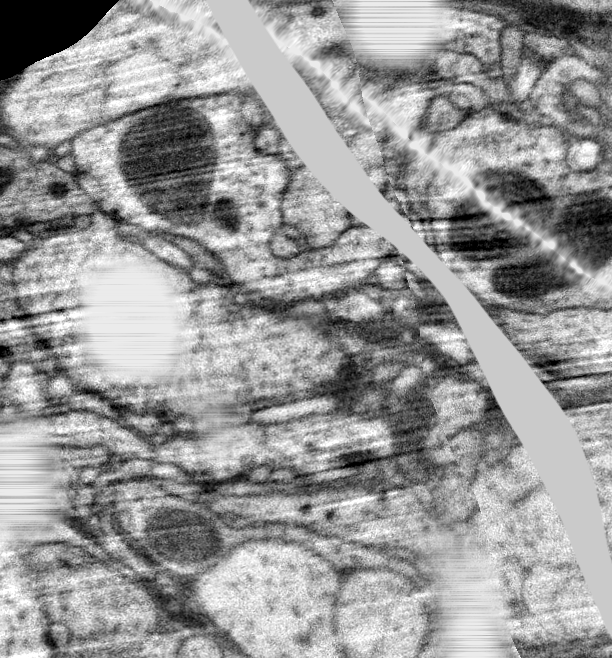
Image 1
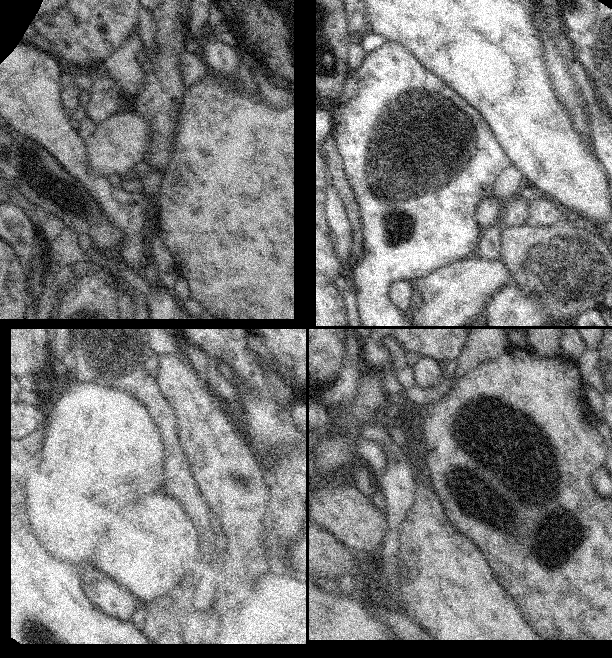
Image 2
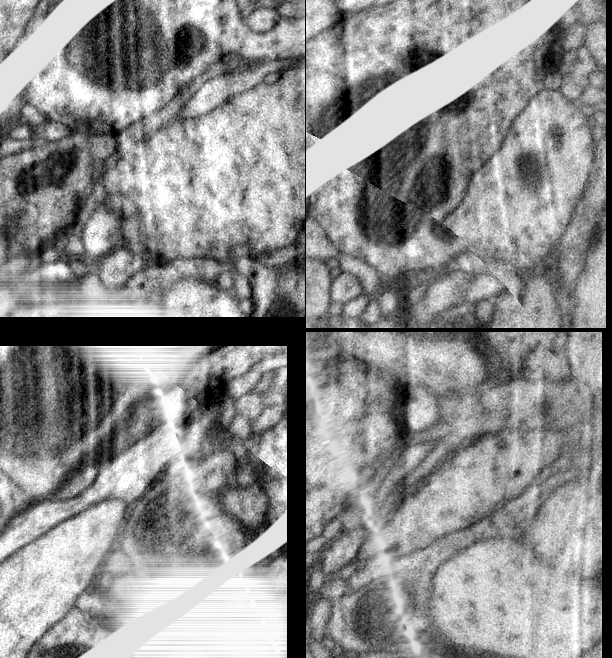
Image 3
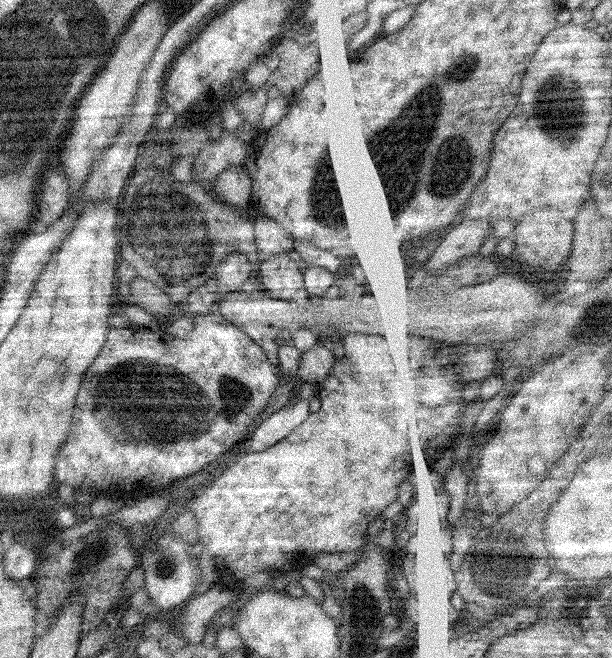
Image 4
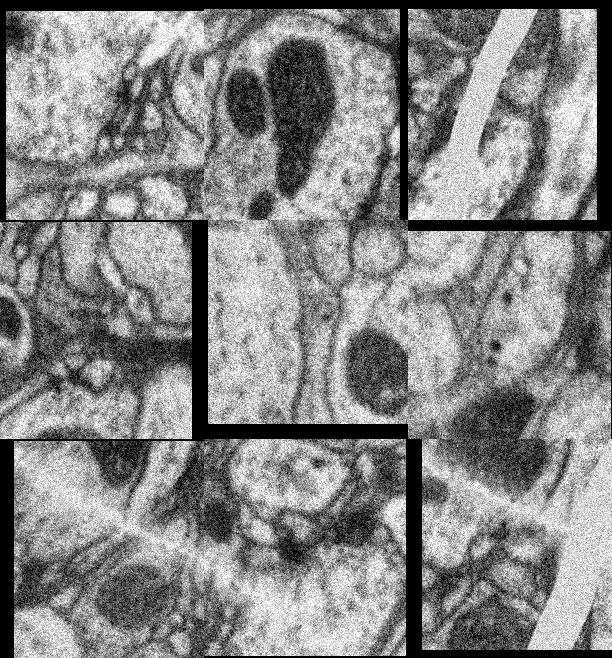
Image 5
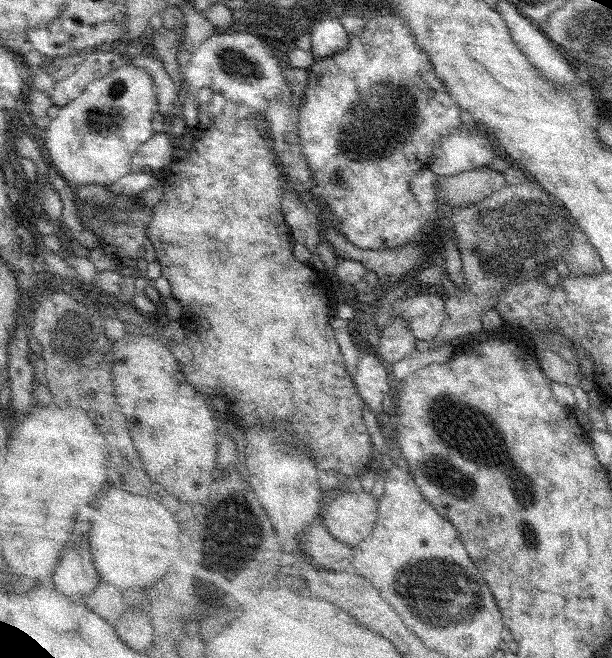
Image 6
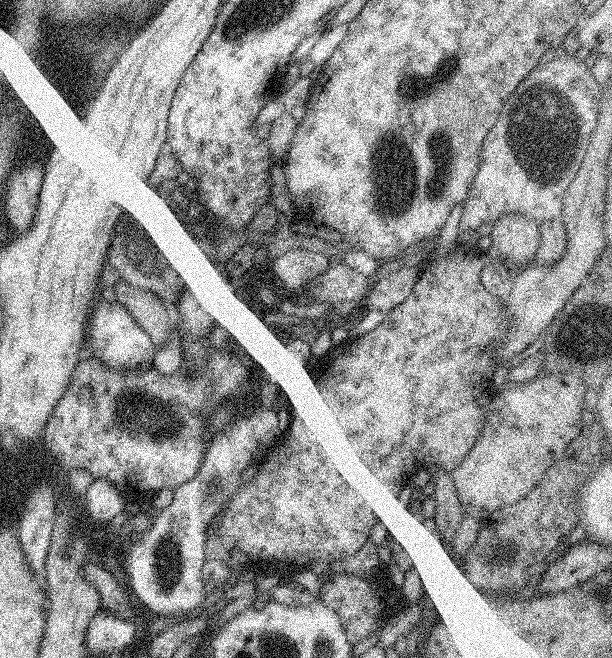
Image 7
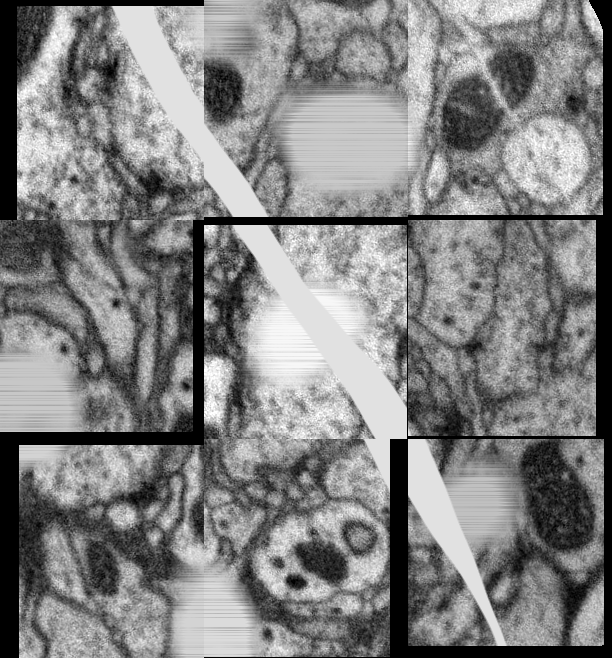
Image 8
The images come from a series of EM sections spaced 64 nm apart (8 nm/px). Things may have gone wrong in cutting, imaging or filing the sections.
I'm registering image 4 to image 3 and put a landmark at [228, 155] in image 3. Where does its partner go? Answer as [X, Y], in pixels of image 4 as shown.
[289, 482]

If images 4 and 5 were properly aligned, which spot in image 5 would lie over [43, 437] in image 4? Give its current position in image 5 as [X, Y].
[149, 409]

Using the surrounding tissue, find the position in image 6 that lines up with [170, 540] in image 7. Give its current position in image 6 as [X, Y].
[264, 84]

